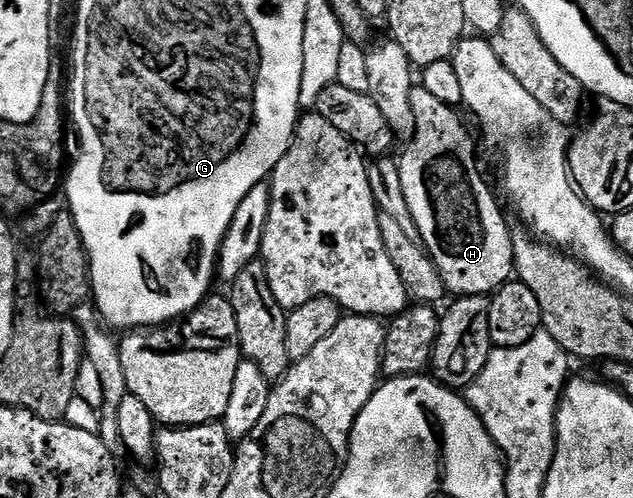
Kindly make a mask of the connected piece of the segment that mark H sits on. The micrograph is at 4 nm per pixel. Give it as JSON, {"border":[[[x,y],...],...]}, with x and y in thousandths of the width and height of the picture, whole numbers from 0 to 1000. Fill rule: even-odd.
{"border":[[[668,173],[652,175],[648,189],[648,213],[654,221],[654,237],[657,239],[657,265],[643,283],[645,299],[638,305],[638,315],[630,315],[632,355],[635,357],[635,390],[641,390],[641,414],[648,414],[648,430],[654,430],[654,454],[660,454],[660,470],[664,472],[664,490],[673,500],[676,514],[689,532],[690,542],[697,550],[698,566],[706,584],[716,596],[730,594],[771,594],[780,590],[795,570],[804,568],[812,554],[812,532],[809,528],[809,466],[803,450],[796,444],[796,434],[790,428],[790,410],[784,404],[780,388],[771,380],[771,369],[765,363],[765,353],[758,347],[758,337],[752,331],[752,313],[746,307],[746,281],[739,275],[739,265],[733,259],[733,249],[727,243],[727,233],[716,211],[705,205],[692,205],[692,197],[686,197],[686,189],[679,189],[679,181],[673,181]]]}

